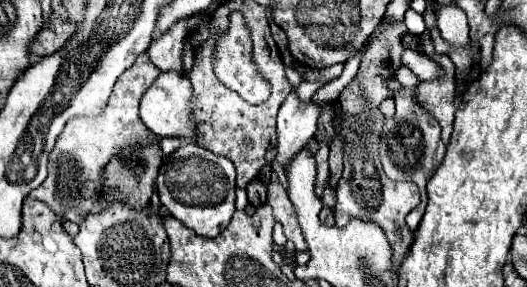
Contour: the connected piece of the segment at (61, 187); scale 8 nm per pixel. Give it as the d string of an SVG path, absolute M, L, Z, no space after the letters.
M140 53L136 63L118 77L106 109L98 117L70 119L48 157L46 181L38 189L34 189L30 197L44 201L58 217L82 223L88 217L92 205L104 193L102 185L92 187L92 183L102 179L102 173L110 159L118 157L118 153L122 153L124 147L146 147L158 143L158 137L154 137L138 119L138 105L146 89L154 83L154 79L160 73L162 71L150 61L148 53Z

